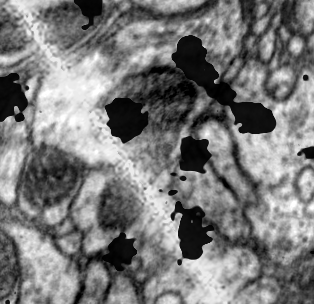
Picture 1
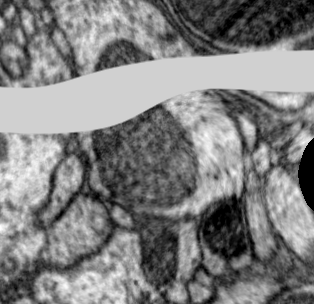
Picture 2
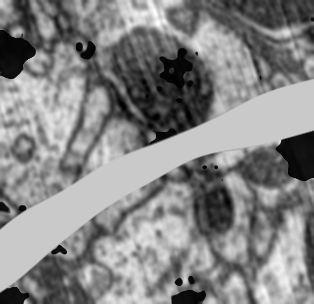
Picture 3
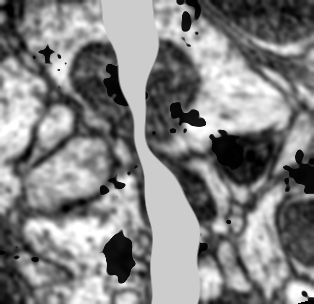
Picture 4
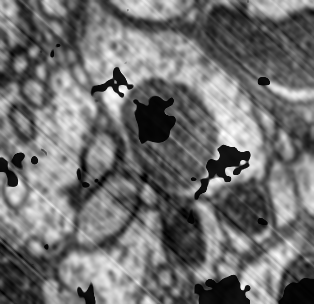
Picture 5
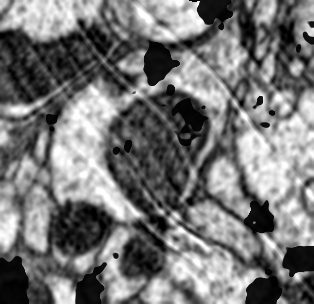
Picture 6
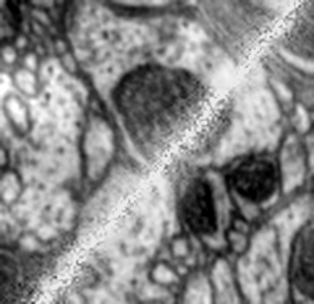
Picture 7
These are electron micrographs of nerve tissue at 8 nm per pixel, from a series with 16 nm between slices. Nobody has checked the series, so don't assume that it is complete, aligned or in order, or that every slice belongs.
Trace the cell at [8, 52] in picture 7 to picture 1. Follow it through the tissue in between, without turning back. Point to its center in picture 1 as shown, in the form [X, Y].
[295, 45]

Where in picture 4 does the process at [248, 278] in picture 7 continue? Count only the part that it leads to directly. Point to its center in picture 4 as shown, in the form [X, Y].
[261, 253]

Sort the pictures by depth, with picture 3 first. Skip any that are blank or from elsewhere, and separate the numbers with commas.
3, 6, 1, 2, 4, 5, 7

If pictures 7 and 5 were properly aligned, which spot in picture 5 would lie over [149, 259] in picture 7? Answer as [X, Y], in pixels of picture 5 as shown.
[136, 288]

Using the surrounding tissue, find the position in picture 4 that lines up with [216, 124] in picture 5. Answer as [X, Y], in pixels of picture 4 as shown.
[201, 76]

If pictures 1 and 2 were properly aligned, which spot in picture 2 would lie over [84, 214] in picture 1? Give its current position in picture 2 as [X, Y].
[188, 265]

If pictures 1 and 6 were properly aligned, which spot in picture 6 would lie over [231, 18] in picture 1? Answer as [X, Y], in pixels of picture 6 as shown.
[231, 44]

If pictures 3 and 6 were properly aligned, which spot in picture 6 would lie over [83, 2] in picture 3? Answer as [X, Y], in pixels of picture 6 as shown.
[230, 57]

